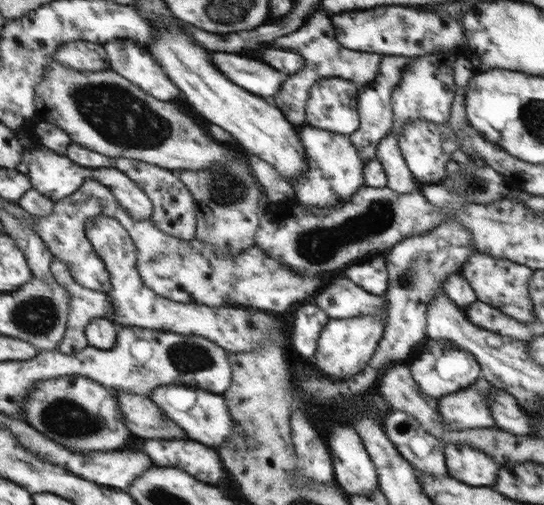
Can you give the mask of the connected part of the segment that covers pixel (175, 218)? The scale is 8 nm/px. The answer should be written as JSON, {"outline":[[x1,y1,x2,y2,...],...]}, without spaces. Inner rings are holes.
{"outline":[[74,143,69,148,69,158,73,162,77,162,86,167,104,168,119,168,125,170,125,173,140,187,143,187,145,192,148,192,149,197,153,199,156,212,152,219,156,226,160,226,161,230,167,231,169,234,175,235,186,241,192,241,198,238,199,233,199,206,193,192,185,185,185,182,180,178,176,171,169,170,163,166,157,166,153,163,147,163,131,158,113,158,105,154,101,154,88,147,83,147,79,143]]}

